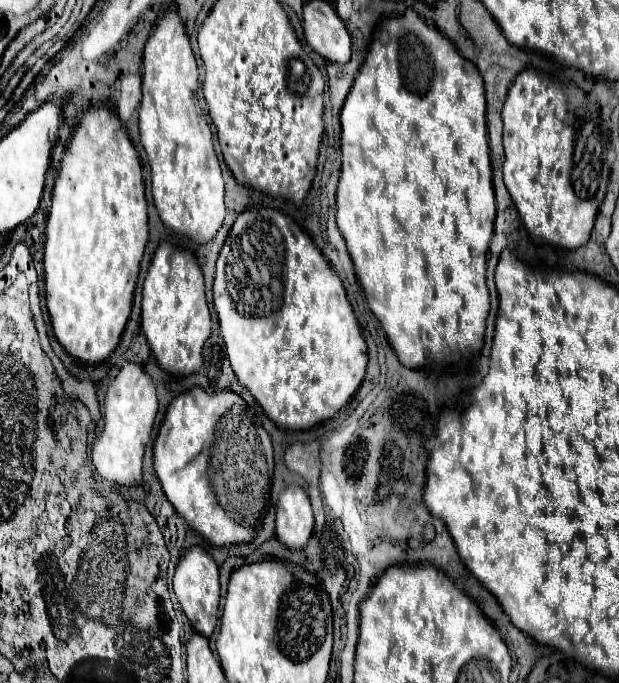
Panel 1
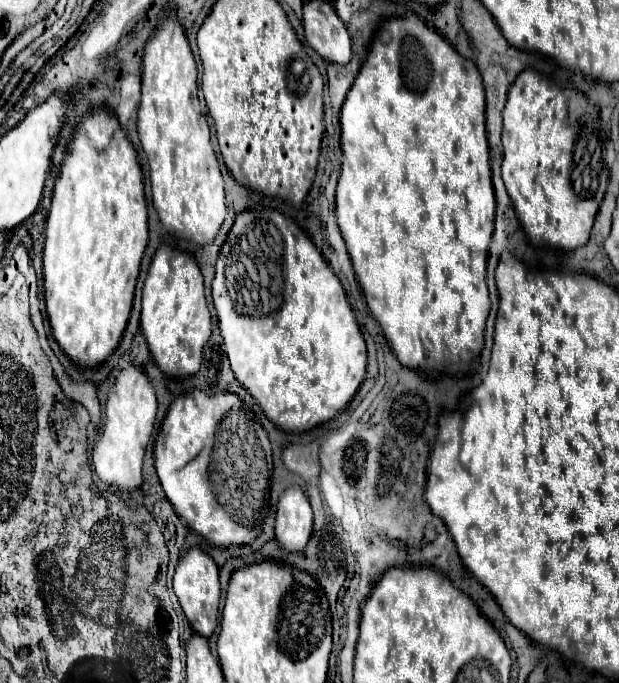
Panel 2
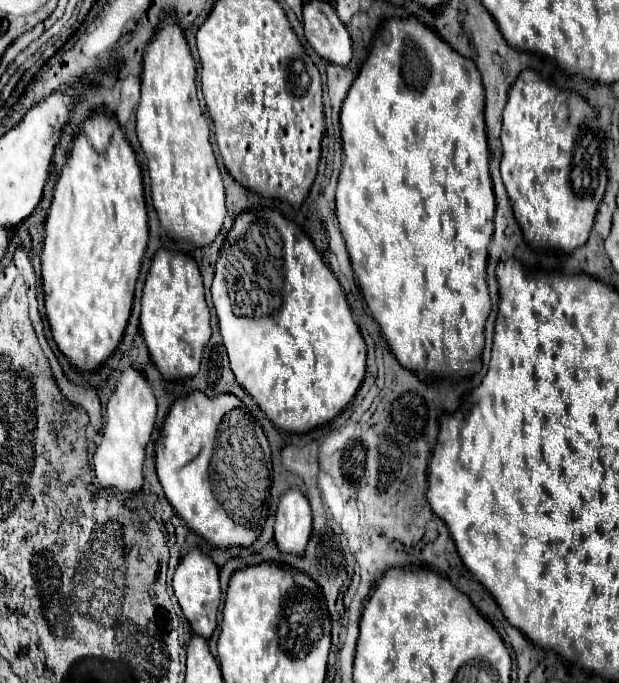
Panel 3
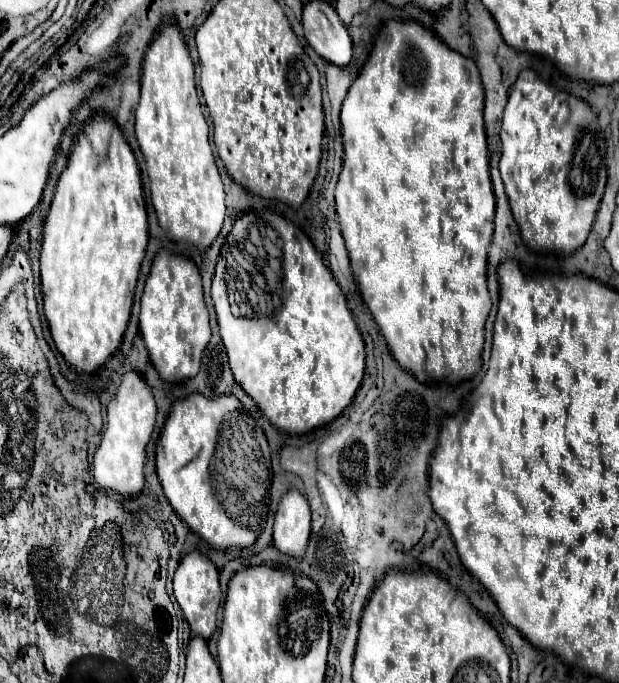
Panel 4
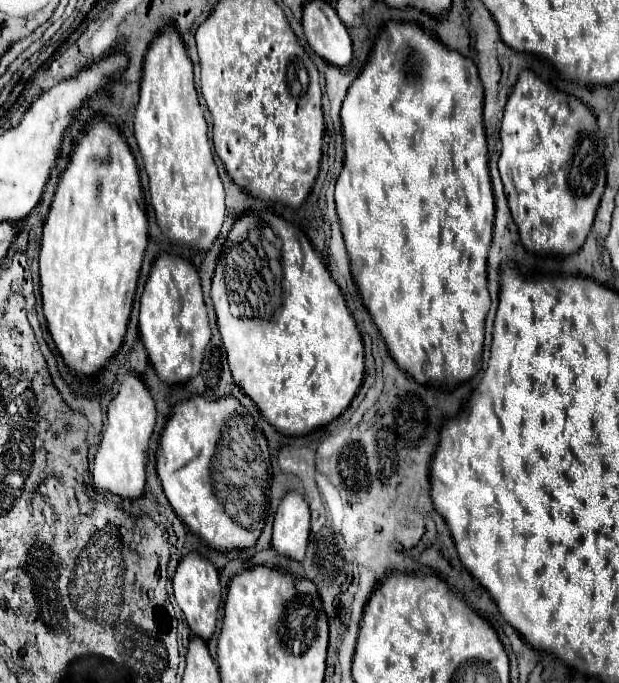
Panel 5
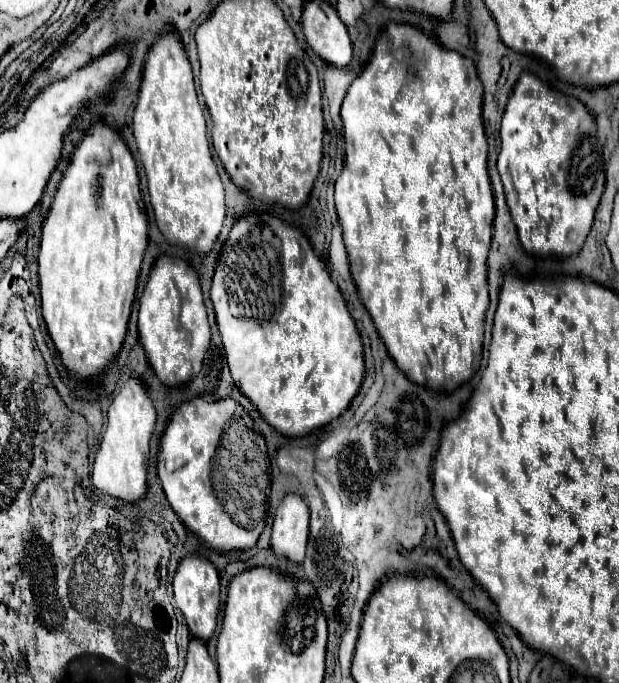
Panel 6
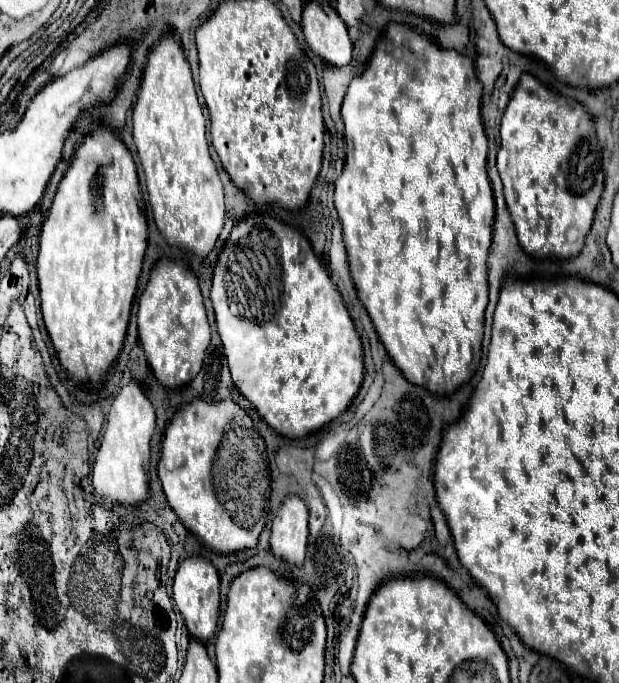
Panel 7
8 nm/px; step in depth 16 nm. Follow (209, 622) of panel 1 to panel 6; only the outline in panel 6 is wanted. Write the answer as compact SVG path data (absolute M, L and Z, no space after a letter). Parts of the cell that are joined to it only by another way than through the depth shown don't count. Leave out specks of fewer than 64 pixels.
M198 554L186 556L176 570L172 586L174 586L174 600L188 624L190 634L194 638L200 638L202 642L212 638L216 630L218 608L220 608L220 578L218 578L218 570L214 568L214 564L206 558L200 558Z

